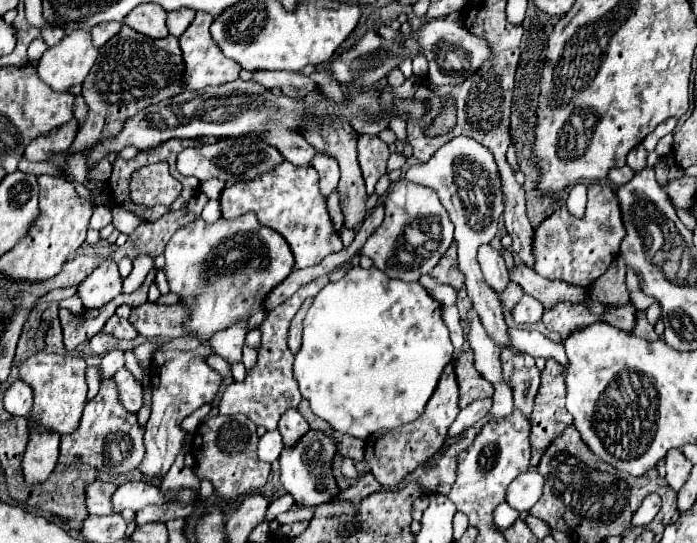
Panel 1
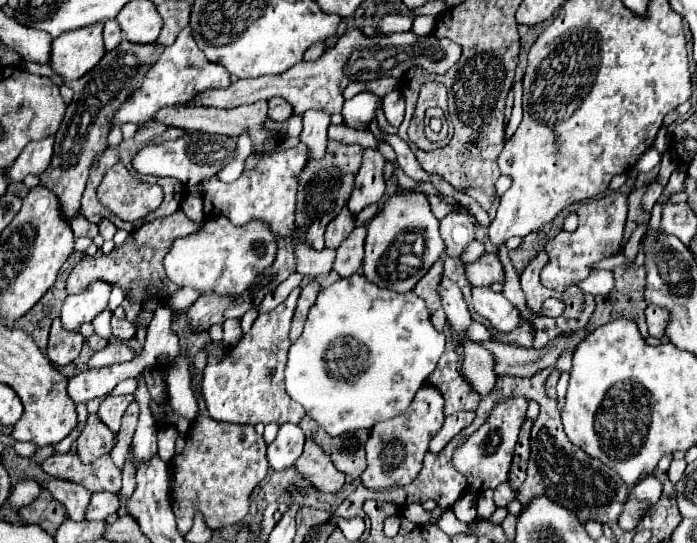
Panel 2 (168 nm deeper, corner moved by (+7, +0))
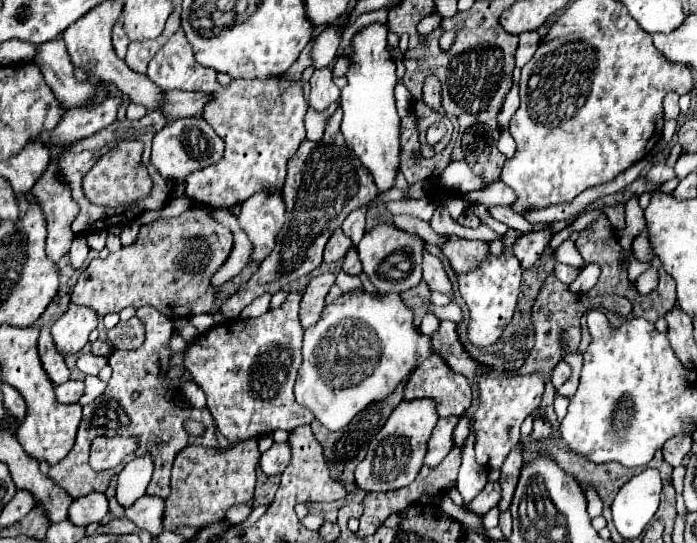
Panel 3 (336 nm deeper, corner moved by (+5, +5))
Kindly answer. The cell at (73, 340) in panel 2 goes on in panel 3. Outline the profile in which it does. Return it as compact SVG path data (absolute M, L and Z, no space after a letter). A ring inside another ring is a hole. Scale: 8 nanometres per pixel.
M44 326L40 330L40 340L38 340L38 354L42 360L44 370L48 372L50 380L58 386L62 382L66 382L70 378L70 370L64 362L64 356L58 352L58 348L54 346L54 338L50 334L50 328Z

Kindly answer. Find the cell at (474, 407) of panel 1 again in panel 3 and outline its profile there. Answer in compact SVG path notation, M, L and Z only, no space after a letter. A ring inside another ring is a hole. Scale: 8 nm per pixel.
M450 416L450 418L440 418L430 440L428 440L428 454L424 458L424 464L436 466L446 458L450 452L450 446L454 446L454 428L460 422L460 416Z

